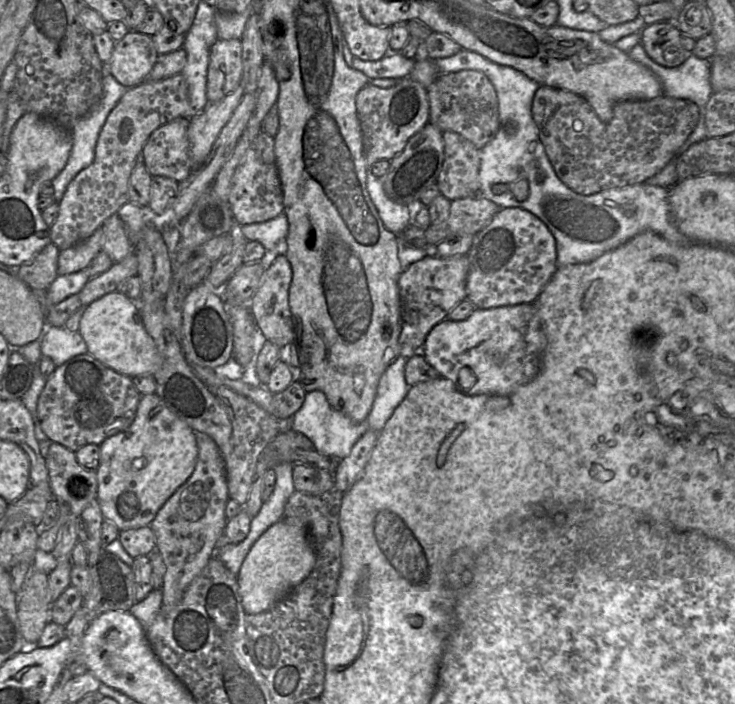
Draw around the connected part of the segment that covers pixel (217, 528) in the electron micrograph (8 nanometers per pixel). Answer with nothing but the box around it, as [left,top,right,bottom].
[150,432,228,611]

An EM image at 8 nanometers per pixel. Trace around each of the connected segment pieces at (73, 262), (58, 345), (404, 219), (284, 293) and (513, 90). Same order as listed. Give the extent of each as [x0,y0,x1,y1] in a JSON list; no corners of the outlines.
[[58,226,104,275],[39,325,88,367],[366,167,411,235],[250,255,295,349],[434,49,690,268]]

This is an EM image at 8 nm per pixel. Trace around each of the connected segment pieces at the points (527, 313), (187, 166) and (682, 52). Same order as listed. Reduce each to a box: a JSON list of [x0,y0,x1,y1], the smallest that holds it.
[[421,303,547,395],[142,117,191,182],[640,21,690,67]]

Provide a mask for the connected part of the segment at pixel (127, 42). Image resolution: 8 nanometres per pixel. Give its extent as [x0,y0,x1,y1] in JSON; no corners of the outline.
[106,30,158,88]

